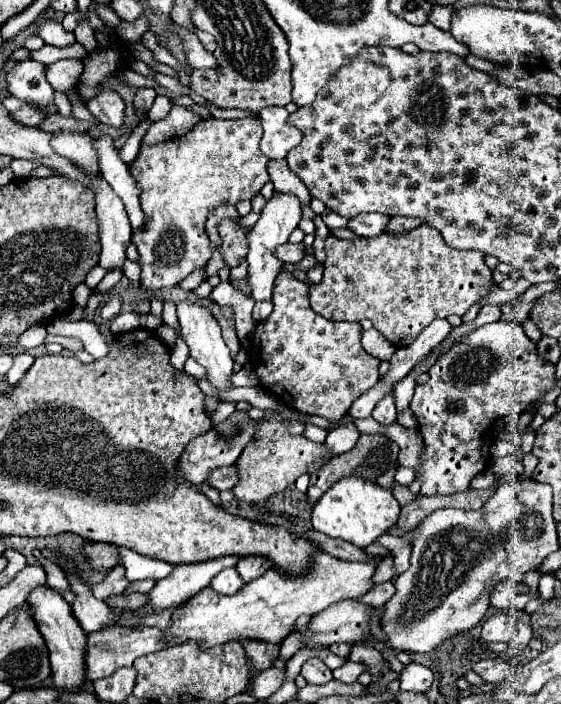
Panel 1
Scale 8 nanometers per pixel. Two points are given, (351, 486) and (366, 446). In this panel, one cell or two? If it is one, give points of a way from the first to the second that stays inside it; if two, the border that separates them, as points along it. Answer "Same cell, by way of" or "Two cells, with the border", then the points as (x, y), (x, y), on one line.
Two cells, with the border (312, 506), (337, 481), (345, 477), (355, 476), (365, 481), (376, 482)

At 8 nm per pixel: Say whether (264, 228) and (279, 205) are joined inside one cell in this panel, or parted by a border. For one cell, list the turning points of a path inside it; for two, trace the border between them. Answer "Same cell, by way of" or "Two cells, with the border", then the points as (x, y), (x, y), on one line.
Same cell, by way of (269, 217)

